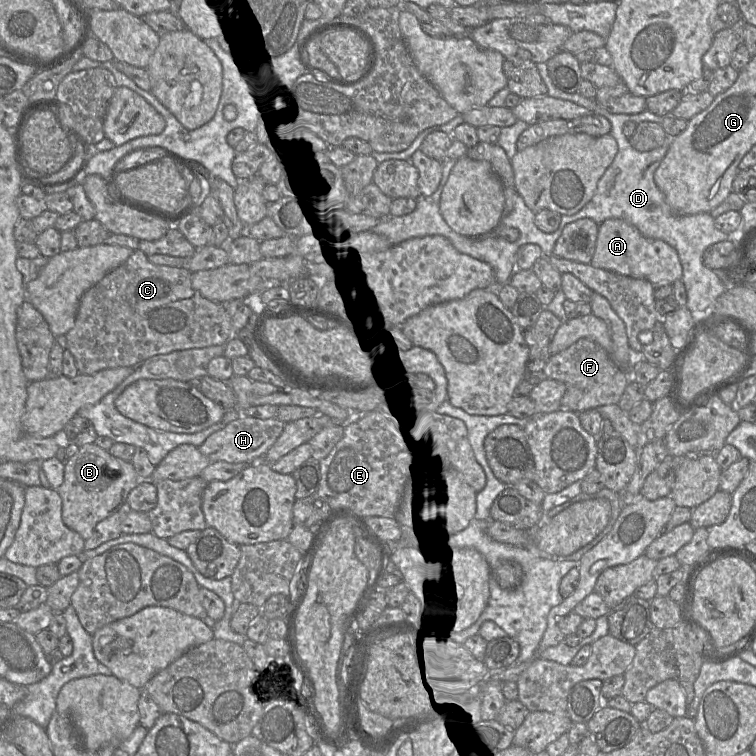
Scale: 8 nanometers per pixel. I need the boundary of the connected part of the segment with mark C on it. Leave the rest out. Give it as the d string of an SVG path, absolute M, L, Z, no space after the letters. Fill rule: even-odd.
M140 249L106 274L82 296L73 328L66 334L80 374L94 374L117 367L136 367L146 359L177 350L225 345L234 335L232 317L224 305L203 297L192 287L192 272L180 267L156 265Z

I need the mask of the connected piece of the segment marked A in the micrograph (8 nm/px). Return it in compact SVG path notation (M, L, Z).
M607 219L599 225L595 252L590 264L595 268L647 280L654 286L673 284L682 279L683 275L679 256L672 246L663 240L643 236L634 225L622 219Z

